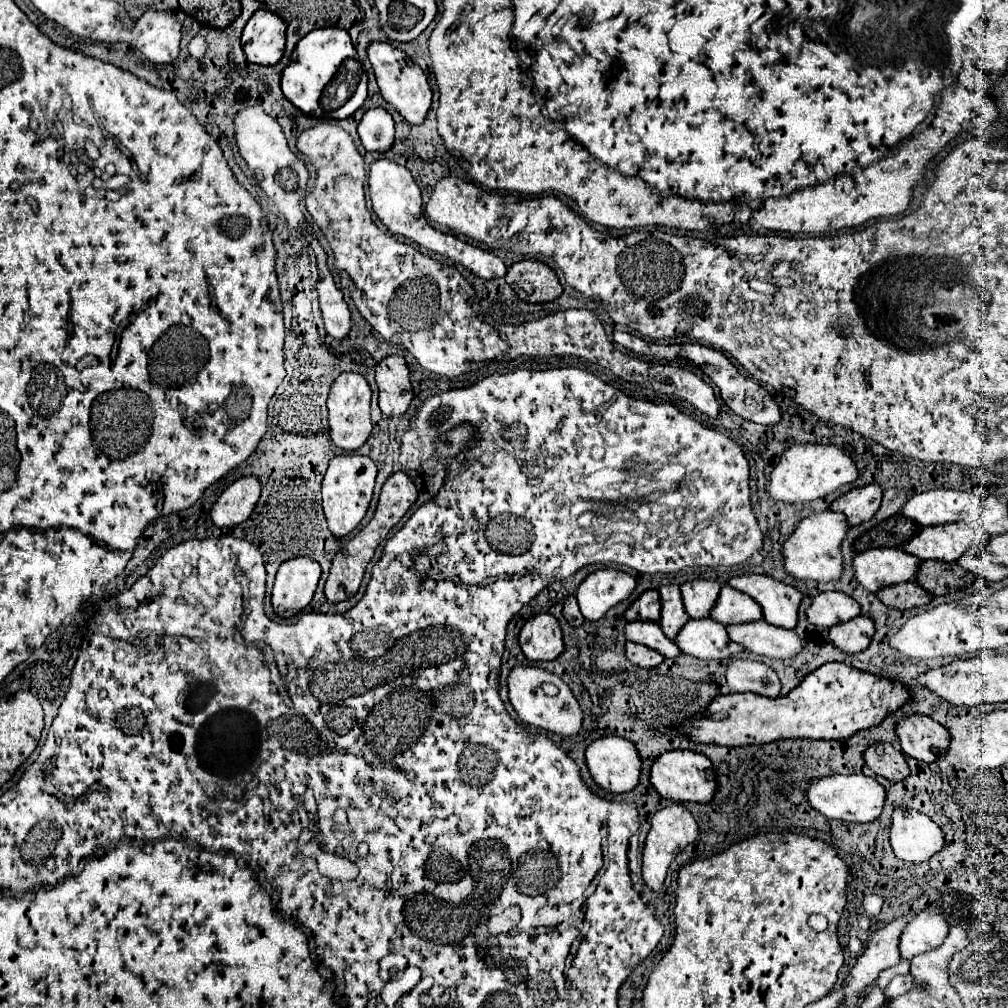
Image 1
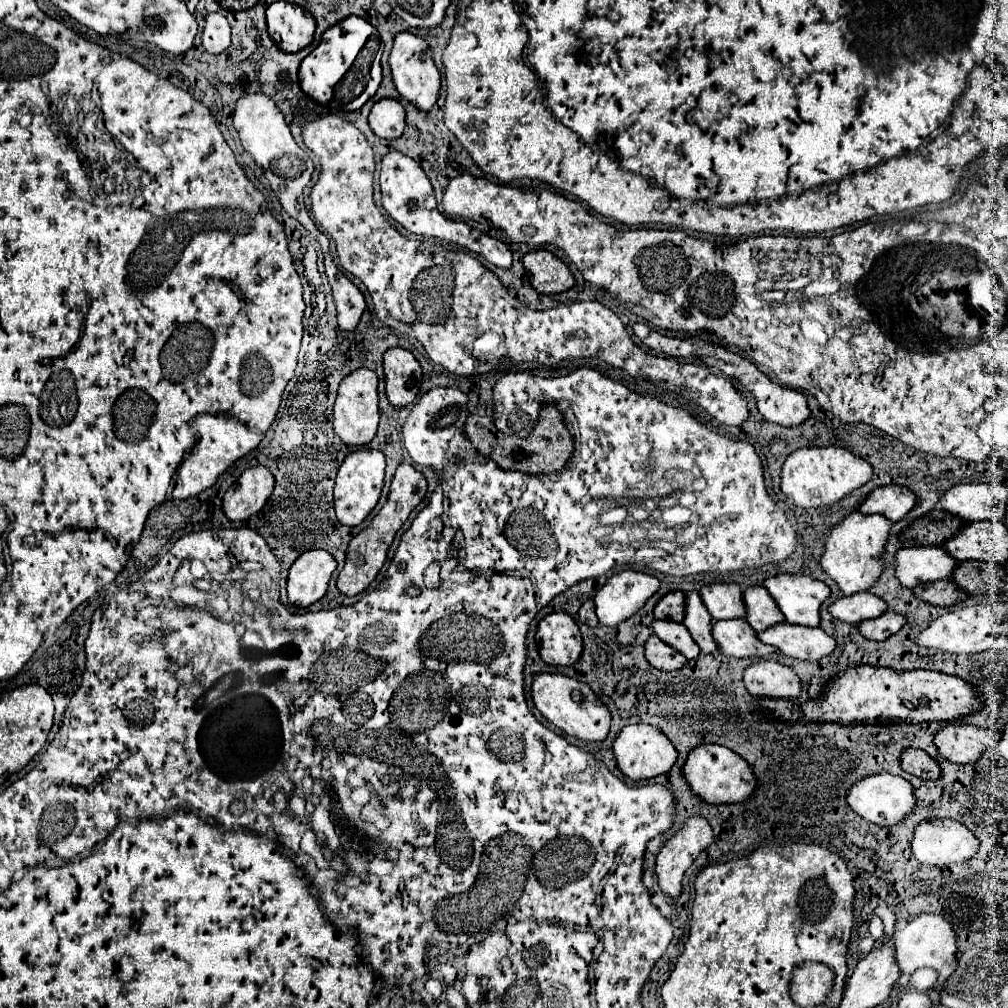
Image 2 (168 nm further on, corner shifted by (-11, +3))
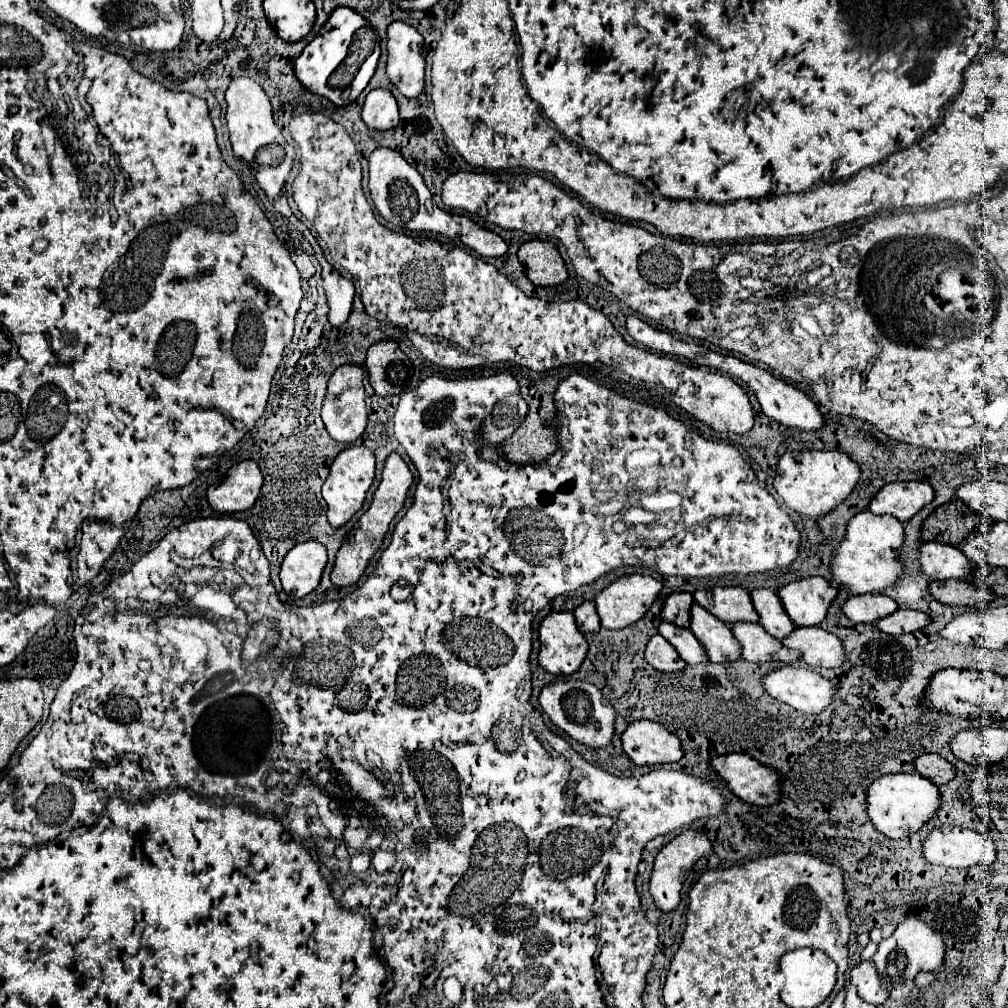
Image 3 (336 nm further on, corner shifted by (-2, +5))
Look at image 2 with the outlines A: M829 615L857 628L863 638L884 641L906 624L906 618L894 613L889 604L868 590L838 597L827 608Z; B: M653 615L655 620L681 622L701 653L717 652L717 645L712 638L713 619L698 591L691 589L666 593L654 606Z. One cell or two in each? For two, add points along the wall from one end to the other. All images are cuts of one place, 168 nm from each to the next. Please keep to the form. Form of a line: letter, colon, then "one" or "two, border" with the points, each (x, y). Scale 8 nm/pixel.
A: two, border (889, 609), (878, 616), (864, 619), (854, 625)
B: two, border (683, 592), (684, 607), (681, 621)

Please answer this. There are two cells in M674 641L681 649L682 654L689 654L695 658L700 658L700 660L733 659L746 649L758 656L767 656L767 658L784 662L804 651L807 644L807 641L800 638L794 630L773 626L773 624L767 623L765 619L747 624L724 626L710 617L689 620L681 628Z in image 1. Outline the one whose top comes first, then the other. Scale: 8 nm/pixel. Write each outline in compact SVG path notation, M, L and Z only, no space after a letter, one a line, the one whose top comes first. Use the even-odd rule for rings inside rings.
M708 618L691 619L674 638L682 654L700 660L733 659L745 651L745 647L733 642L726 626Z
M765 619L726 628L731 640L751 653L784 662L804 651L807 644L794 630L773 626Z

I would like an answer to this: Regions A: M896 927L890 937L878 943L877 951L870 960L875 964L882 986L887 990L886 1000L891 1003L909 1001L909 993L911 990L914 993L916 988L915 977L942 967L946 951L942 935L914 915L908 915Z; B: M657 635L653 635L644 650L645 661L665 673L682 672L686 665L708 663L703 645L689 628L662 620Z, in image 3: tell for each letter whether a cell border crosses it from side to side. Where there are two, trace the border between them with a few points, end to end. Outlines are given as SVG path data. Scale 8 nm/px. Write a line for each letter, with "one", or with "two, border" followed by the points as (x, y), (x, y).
A: one
B: two, border (658, 633), (674, 648), (688, 663)

